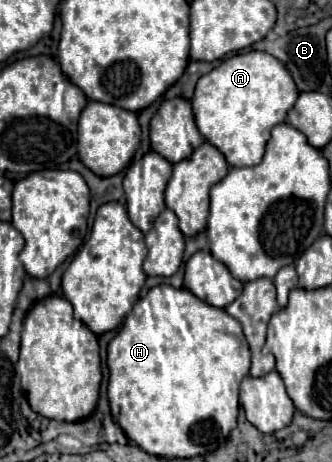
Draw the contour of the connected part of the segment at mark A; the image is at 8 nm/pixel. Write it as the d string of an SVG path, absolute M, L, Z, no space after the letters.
M245 52L223 60L209 74L201 76L191 100L195 124L201 136L211 142L229 166L257 166L271 138L271 128L283 124L299 92L287 68L267 52Z

